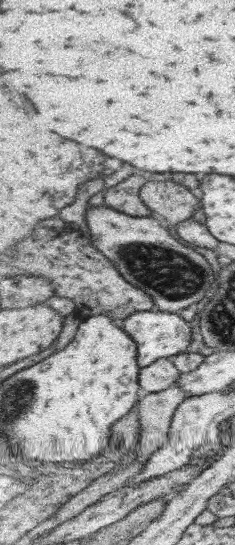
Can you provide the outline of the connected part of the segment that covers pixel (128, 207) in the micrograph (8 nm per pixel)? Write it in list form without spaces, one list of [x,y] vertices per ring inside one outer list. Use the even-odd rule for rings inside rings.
[[[132,175],[124,183],[108,188],[104,193],[104,205],[124,212],[132,217],[148,217],[152,215],[152,210],[144,203],[140,195],[142,187],[148,183],[146,177]]]

